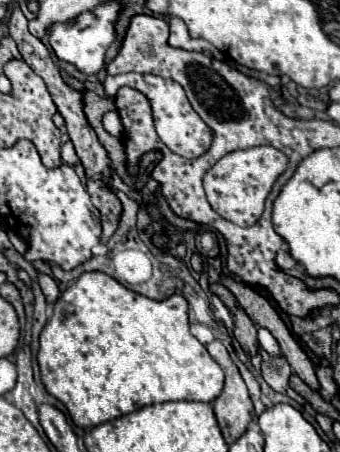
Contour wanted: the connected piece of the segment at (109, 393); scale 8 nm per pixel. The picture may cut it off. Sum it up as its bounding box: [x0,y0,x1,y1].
[37,272,224,428]

